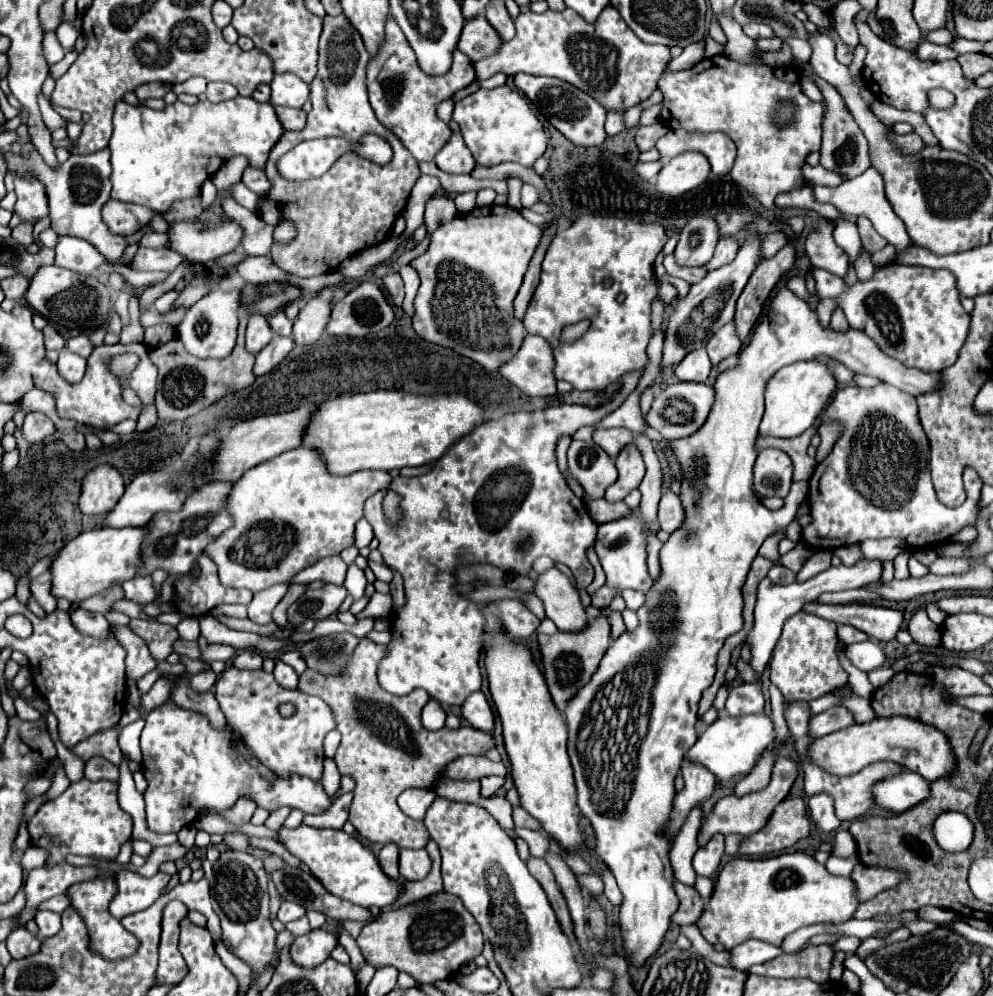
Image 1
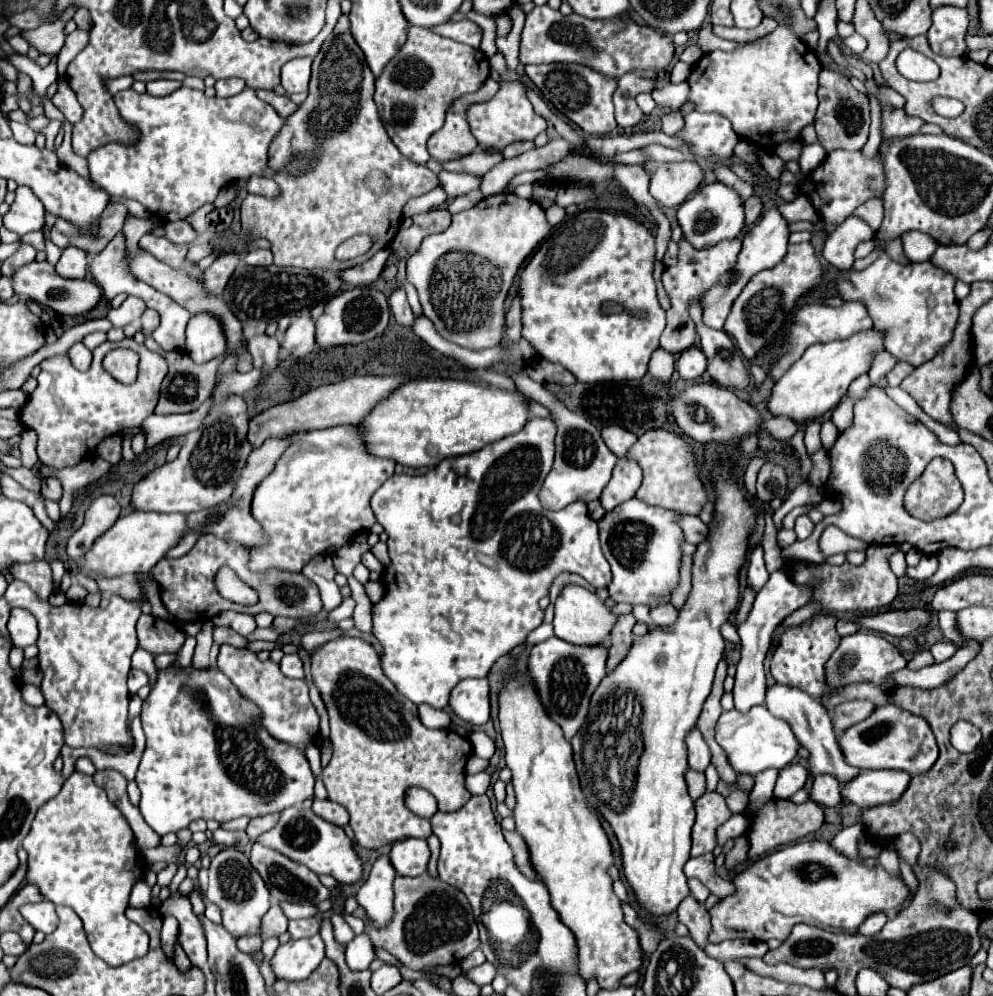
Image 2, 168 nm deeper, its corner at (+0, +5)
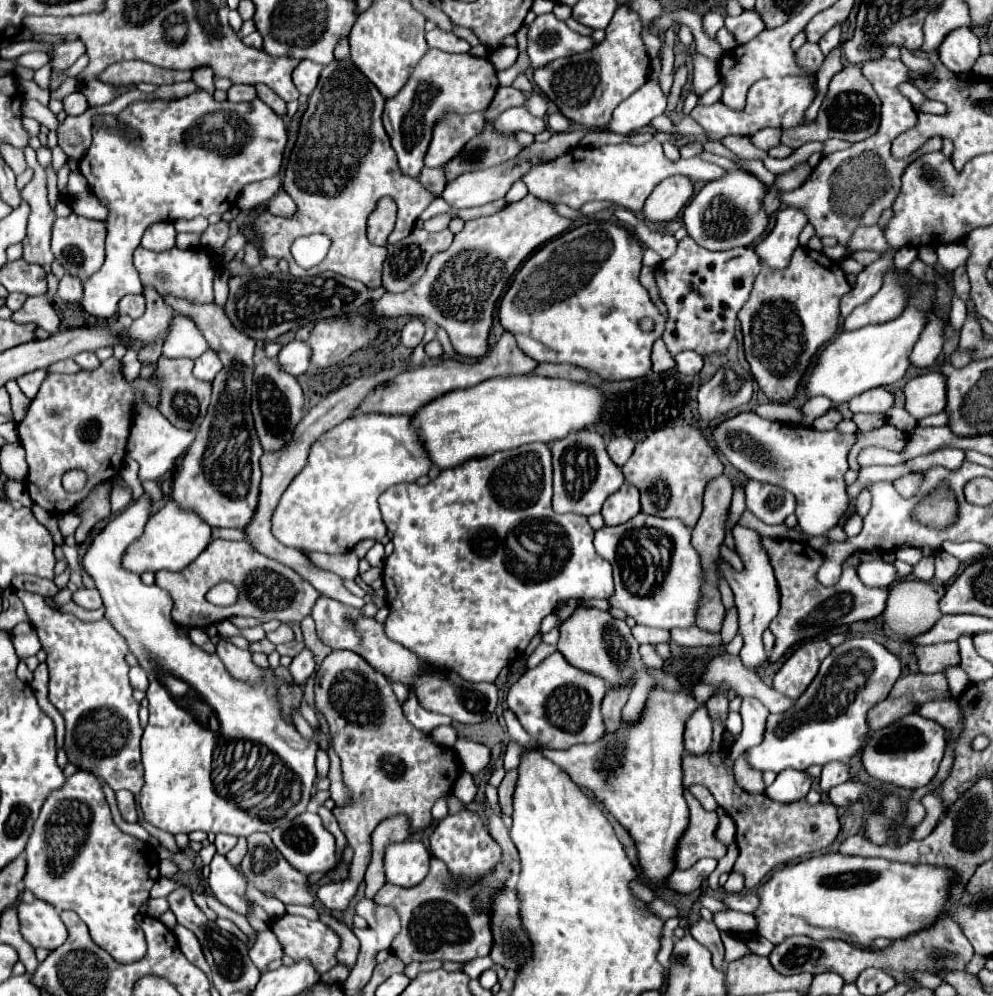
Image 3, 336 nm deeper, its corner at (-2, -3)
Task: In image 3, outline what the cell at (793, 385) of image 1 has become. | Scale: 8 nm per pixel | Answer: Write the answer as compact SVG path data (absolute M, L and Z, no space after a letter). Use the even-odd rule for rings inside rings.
M905 308L901 316L891 322L865 326L855 332L841 332L833 342L829 342L817 358L813 372L805 380L805 396L825 396L835 406L849 402L851 398L863 394L875 386L889 386L903 378L909 368L909 352L919 338L919 332L925 324L925 314L917 308Z

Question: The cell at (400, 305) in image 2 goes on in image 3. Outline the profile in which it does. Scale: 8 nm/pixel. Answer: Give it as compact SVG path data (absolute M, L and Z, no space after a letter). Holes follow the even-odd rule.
M411 318L411 320L403 326L403 330L401 330L401 344L403 344L405 348L415 348L415 346L421 342L423 334L425 334L423 322L421 322L419 318Z

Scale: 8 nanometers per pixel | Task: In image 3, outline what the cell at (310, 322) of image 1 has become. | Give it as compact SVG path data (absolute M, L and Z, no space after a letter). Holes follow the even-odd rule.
M291 340L281 348L277 356L279 366L291 376L305 374L309 368L309 360L311 360L311 348L307 348L307 342L303 340Z

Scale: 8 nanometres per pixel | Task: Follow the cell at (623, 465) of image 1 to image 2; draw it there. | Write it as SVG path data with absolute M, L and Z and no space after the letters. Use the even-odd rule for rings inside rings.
M621 458L613 470L613 478L609 480L607 488L599 498L601 506L607 512L611 512L615 506L631 500L637 494L641 480L643 476L641 476L641 468L637 468L637 462Z

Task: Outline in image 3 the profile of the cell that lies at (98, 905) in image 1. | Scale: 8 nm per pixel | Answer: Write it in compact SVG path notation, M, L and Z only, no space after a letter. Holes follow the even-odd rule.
M81 770L69 776L59 792L51 792L35 822L33 834L25 848L25 856L27 874L23 886L27 890L31 890L39 900L51 904L57 912L77 912L77 916L87 924L95 944L99 944L99 948L111 954L117 964L133 964L135 960L145 956L145 934L141 926L135 924L135 916L139 912L141 902L149 898L151 886L159 878L159 856L151 846L147 848L145 842L117 828L117 824L111 818L111 810L101 790L101 784L93 774Z

